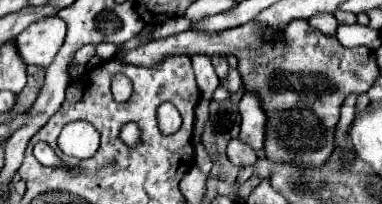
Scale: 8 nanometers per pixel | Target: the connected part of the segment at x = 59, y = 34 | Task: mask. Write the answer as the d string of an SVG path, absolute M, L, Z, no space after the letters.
M50 16L46 20L30 24L20 36L16 36L16 50L22 60L30 66L48 68L60 50L66 36L66 24L58 16Z

